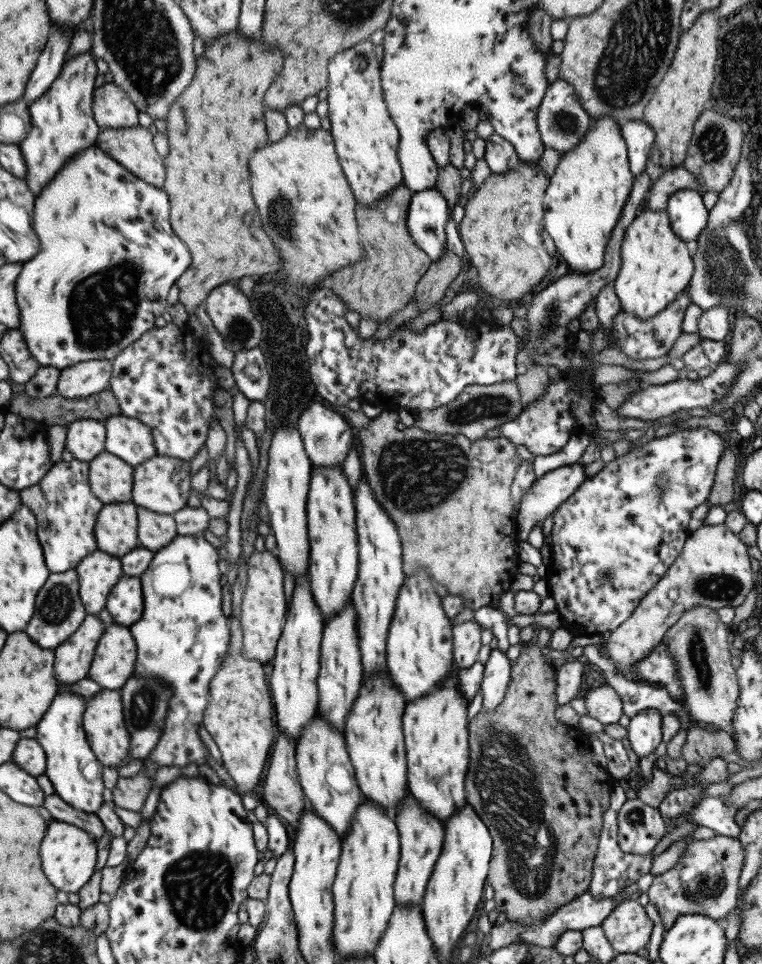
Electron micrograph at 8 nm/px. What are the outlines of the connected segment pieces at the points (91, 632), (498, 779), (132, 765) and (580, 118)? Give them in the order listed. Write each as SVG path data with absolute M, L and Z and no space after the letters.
M87 614L76 632L54 649L54 672L59 683L72 684L89 676L89 668L104 631L99 617Z
M535 640L522 643L522 653L520 653L519 658L513 663L513 669L511 670L511 679L508 685L508 688L505 692L505 697L500 704L491 711L485 711L482 709L476 716L473 716L469 720L469 767L467 772L467 777L465 778L466 783L466 795L467 795L467 802L473 806L473 809L476 811L476 814L482 819L482 822L488 827L489 833L492 835L493 838L493 849L491 852L491 861L489 862L490 868L487 874L487 882L492 885L494 891L493 899L497 903L496 913L497 912L506 912L506 916L508 919L511 920L522 920L521 925L532 925L535 924L536 921L543 921L544 917L547 917L548 914L554 912L554 910L559 909L561 906L564 906L567 902L578 898L581 894L587 892L589 888L589 884L592 878L592 869L593 869L593 862L594 857L596 856L596 851L598 848L599 843L599 834L601 833L603 827L603 814L605 810L609 807L609 802L612 796L612 791L615 788L614 784L614 776L610 774L608 770L604 770L603 768L599 768L598 765L595 765L592 762L592 750L590 749L590 742L586 740L586 736L580 731L580 729L572 726L568 726L565 723L561 723L558 721L554 714L556 714L556 707L557 707L557 698L556 698L556 687L557 687L557 678L556 678L556 665L549 665L548 661L542 655L541 648L539 648L535 644Z
M103 689L86 700L83 725L88 744L94 751L96 758L105 767L110 766L119 770L118 774L123 779L135 777L143 769L143 760L131 760L129 749L131 736L124 722L123 704L119 691Z
M557 79L548 85L546 95L538 107L537 127L542 142L546 147L555 148L561 154L568 149L572 150L586 134L591 125L592 117L582 108L576 98L575 88L569 82Z

